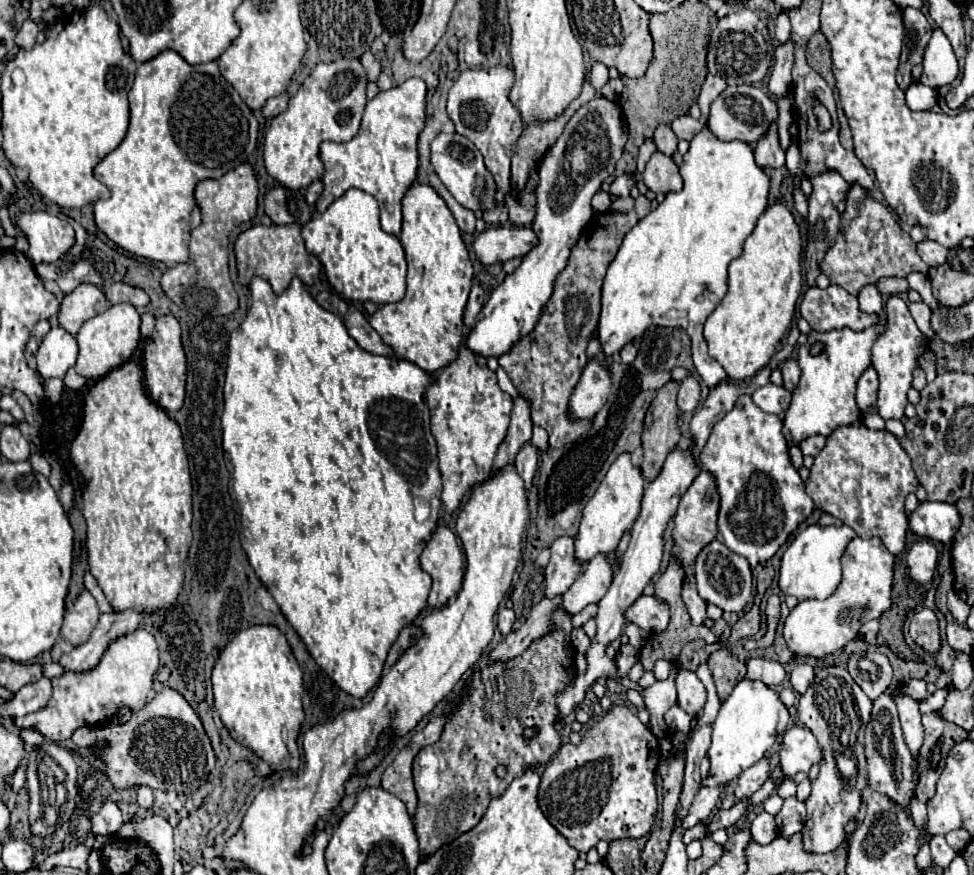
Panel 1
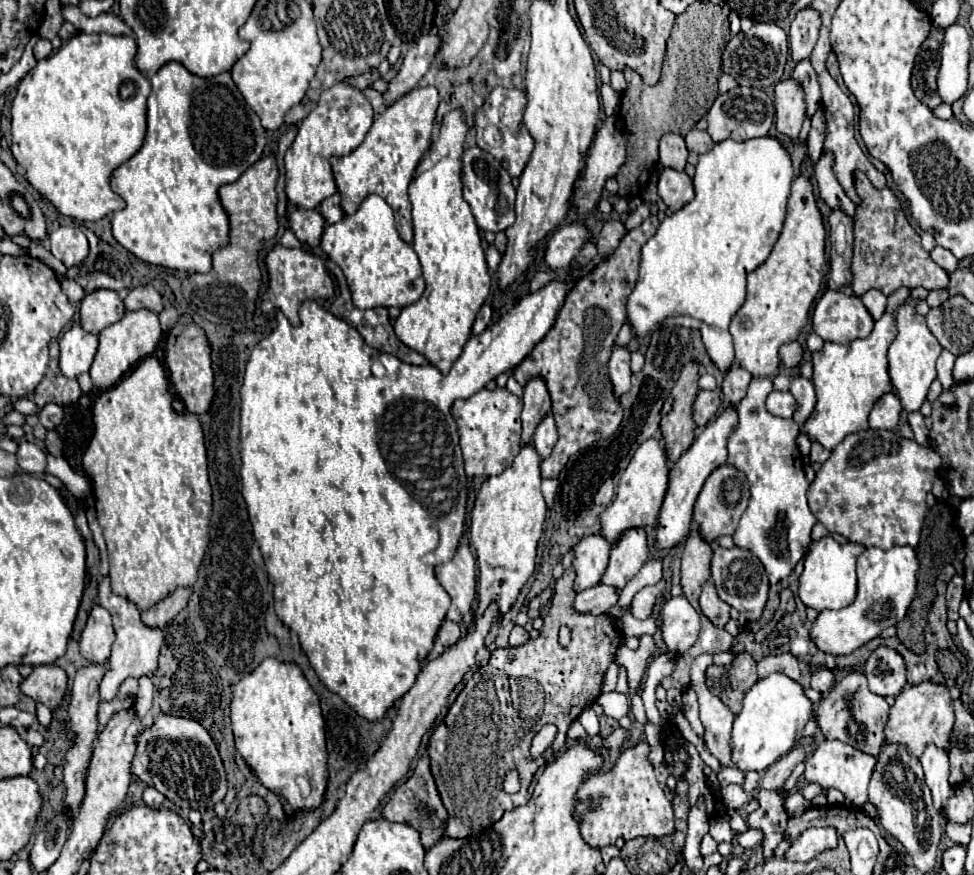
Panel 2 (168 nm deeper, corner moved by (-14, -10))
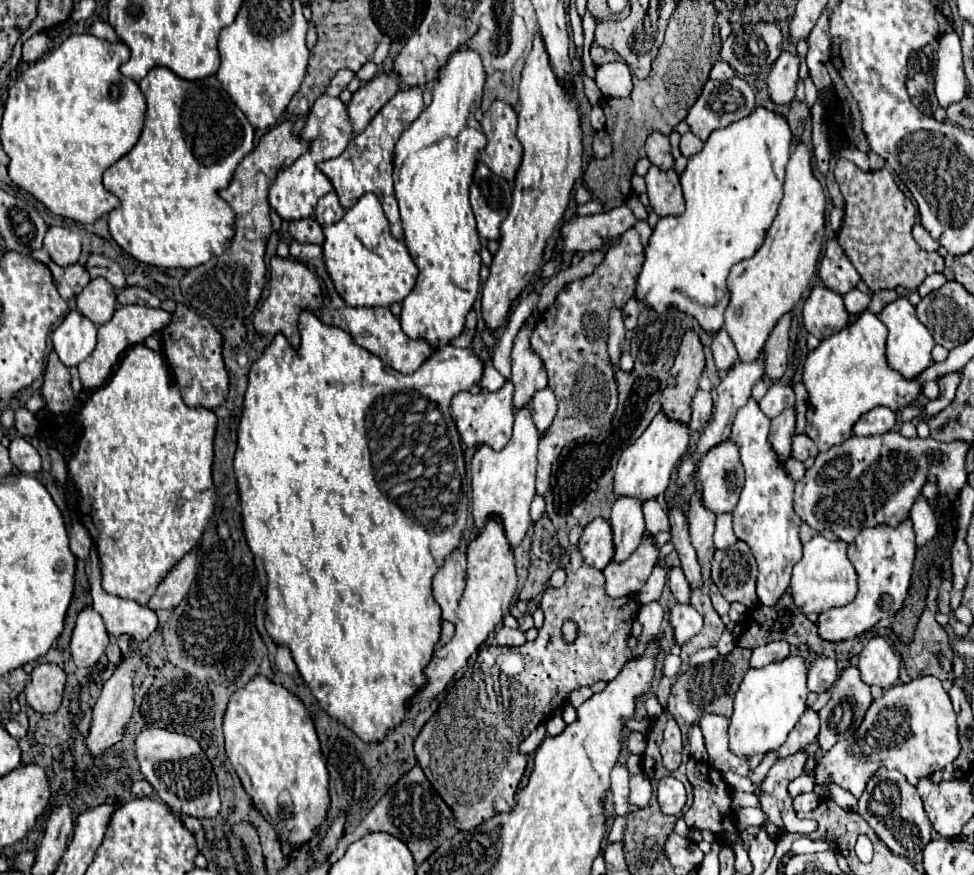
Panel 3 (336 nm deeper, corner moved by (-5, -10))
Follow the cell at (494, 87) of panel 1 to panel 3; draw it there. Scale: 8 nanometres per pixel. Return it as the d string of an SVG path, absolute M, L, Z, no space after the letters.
M493 100L491 108L483 116L483 130L487 136L487 146L479 152L479 160L485 162L495 174L511 182L523 154L523 146L515 136L515 108L503 100Z

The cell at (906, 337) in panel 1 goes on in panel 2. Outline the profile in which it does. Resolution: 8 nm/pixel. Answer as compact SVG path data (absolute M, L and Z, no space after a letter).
M902 304L896 310L896 328L898 328L898 336L896 340L890 344L888 348L888 362L890 362L890 378L894 384L894 390L904 406L906 412L914 412L922 406L922 402L926 400L928 388L932 384L932 380L936 378L936 358L942 352L942 346L938 344L938 340L934 338L934 334L928 330L926 326L926 318L920 316L912 304Z

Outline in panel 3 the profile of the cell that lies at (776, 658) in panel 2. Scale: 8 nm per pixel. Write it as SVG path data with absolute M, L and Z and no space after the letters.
M779 640L779 642L769 642L765 646L759 646L753 650L753 656L751 656L751 668L765 668L767 664L773 664L773 662L781 662L789 656L789 644Z

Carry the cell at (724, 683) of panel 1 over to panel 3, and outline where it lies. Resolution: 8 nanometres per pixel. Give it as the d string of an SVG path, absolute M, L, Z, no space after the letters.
M735 648L729 656L723 656L721 662L723 662L721 672L715 670L717 664L705 664L705 666L689 668L671 686L671 694L667 698L665 714L669 718L677 720L679 728L681 728L681 722L687 724L687 726L695 724L695 718L699 718L701 714L723 714L725 718L731 718L735 692L737 692L737 688L739 688L739 684L745 676L745 672L749 670L749 652Z

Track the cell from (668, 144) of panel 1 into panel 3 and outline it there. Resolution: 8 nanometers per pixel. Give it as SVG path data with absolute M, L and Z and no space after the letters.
M653 132L647 142L645 142L645 152L651 164L659 166L661 170L671 170L673 168L673 154L671 154L671 142L665 134Z

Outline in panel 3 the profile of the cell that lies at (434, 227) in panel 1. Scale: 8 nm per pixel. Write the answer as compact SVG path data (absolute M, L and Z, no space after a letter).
M457 50L447 66L439 72L439 80L433 86L433 102L427 106L421 116L401 134L395 146L395 198L401 210L401 222L405 232L405 244L419 268L417 284L411 294L403 300L403 310L399 316L403 332L413 340L427 340L431 348L439 350L457 338L463 330L465 316L473 308L475 298L479 294L479 234L475 226L475 216L469 204L469 184L471 174L475 170L475 162L479 156L479 148L487 144L485 134L475 120L475 110L481 104L485 84L485 72L477 52L473 50Z

